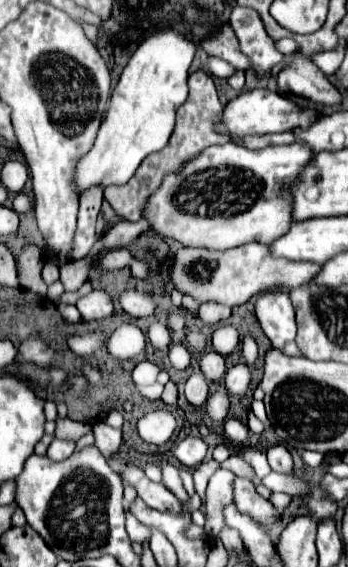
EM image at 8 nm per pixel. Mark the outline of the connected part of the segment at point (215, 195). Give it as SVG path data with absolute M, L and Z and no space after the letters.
M234 141L212 145L194 159L186 161L180 171L164 175L162 185L144 205L144 219L150 223L152 231L160 233L164 239L176 239L184 247L226 251L252 241L270 245L292 225L292 183L288 183L288 179L294 179L308 165L308 159L312 159L312 151L300 141L294 145L272 145L256 151Z

